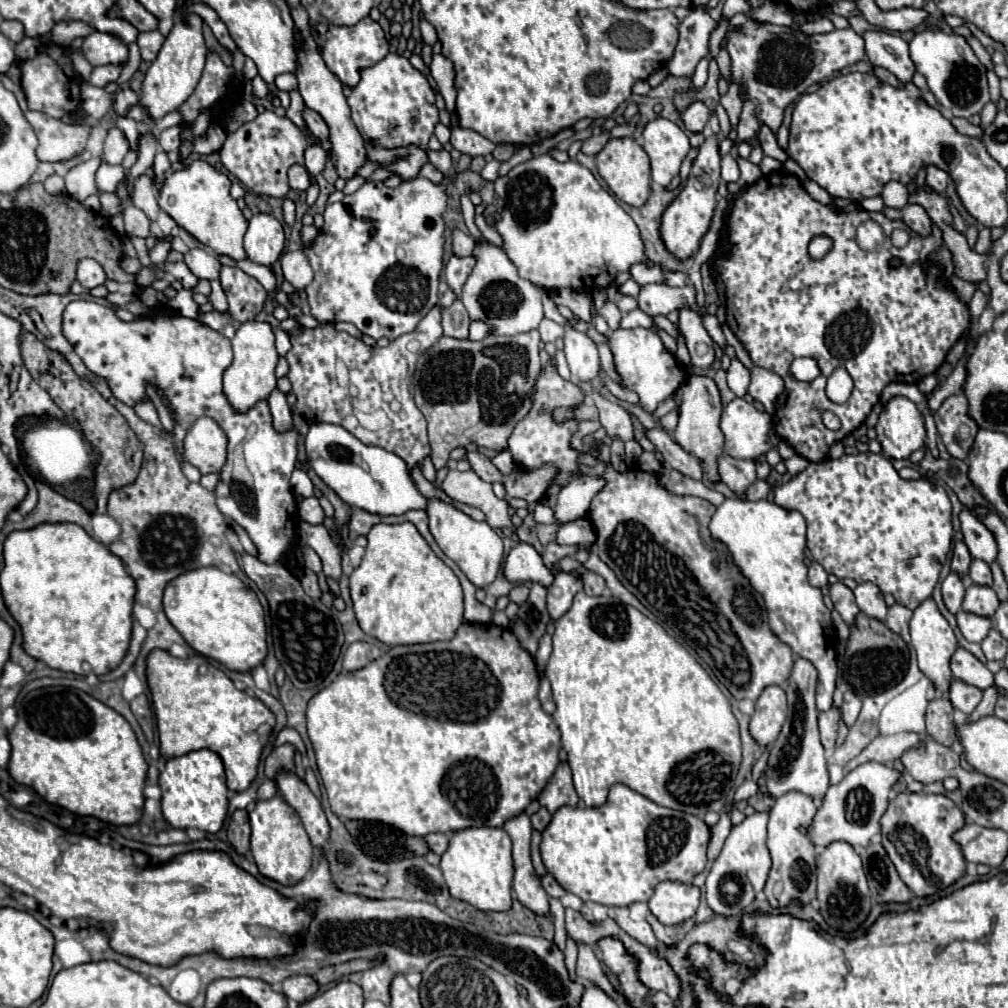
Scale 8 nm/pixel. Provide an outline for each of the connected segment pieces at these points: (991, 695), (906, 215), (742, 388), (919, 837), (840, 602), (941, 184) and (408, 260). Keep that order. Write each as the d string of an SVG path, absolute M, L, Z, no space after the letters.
M990 687L984 691L984 697L980 701L980 705L976 707L976 711L972 715L968 715L968 723L974 723L982 717L988 717L994 713L994 705L996 705L996 699L998 699L998 689L996 687Z
M906 205L902 209L892 209L892 207L884 207L882 211L888 219L902 219L914 233L926 237L932 233L932 219L928 217L926 209L920 205Z
M738 357L732 359L732 363L730 363L728 371L726 371L726 377L728 377L728 387L738 397L744 397L744 393L748 391L748 385L750 385L750 369L744 367Z
M900 793L890 801L888 811L882 817L882 843L908 889L916 897L930 897L938 891L950 887L966 873L966 861L962 847L954 841L954 833L966 825L964 813L946 795L926 795L926 793Z
M834 583L834 585L830 585L830 599L832 599L836 611L846 621L846 625L852 627L854 617L860 613L860 609L858 609L858 605L854 601L854 593L844 583Z
M928 167L926 169L926 187L930 187L932 191L944 195L944 189L946 189L946 183L948 183L948 175L946 171L938 169L938 167Z
M422 177L402 181L398 187L386 187L384 181L368 181L356 193L346 195L342 199L342 203L327 205L323 213L324 227L320 229L320 233L318 233L316 241L312 243L312 247L304 249L308 261L310 261L312 269L314 269L314 281L306 287L308 305L312 309L312 315L318 321L334 321L334 323L346 321L346 323L356 325L364 335L370 335L374 339L388 337L390 341L416 329L418 321L438 303L438 281L440 281L440 271L444 267L442 265L442 257L444 257L444 219L442 219L442 213L446 209L446 185L448 185L448 179L444 179L440 185L434 185L432 181L422 179Z

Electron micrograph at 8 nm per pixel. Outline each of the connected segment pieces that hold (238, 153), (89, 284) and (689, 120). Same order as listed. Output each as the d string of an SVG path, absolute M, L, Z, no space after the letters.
M264 111L254 121L244 123L238 131L228 135L220 151L220 159L222 165L254 193L284 199L290 191L286 173L292 165L304 163L306 147L308 141L300 127L296 127L288 117L278 117L274 111Z
M80 259L78 269L76 269L76 279L80 281L80 285L84 289L92 289L92 287L98 287L98 285L104 285L106 275L94 259Z
M692 103L686 111L682 111L682 121L688 131L702 133L710 119L710 109L704 103Z

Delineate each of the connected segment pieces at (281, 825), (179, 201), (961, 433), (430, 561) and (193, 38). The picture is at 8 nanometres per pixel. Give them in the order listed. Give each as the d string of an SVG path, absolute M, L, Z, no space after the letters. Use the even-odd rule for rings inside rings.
M282 797L258 801L250 811L250 827L250 851L260 873L280 885L296 885L312 865L312 845L298 813Z
M194 161L192 165L188 165L188 169L168 175L164 187L160 187L158 205L182 229L186 229L192 237L196 237L202 245L210 247L214 253L230 255L236 261L246 257L242 239L248 221L244 219L236 201L230 197L230 179L206 161Z
M964 393L950 395L944 399L940 409L934 413L936 429L942 435L946 451L956 459L966 459L978 425L968 413L968 399Z
M412 523L374 525L366 555L349 577L360 629L386 645L448 641L464 623L464 595L454 571L444 565Z
M188 13L184 21L174 23L172 31L168 33L162 49L158 51L158 57L152 61L152 65L144 77L144 83L142 83L140 103L144 107L148 107L148 111L154 119L164 117L170 111L176 111L176 107L180 107L192 95L192 91L198 85L198 79L202 75L206 55L208 55L208 49L204 45L204 37L202 37L202 19L194 13Z

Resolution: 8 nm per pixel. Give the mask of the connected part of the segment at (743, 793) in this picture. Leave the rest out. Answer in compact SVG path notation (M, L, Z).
M744 782L737 788L733 797L733 803L747 800L759 792L759 786L755 782Z

